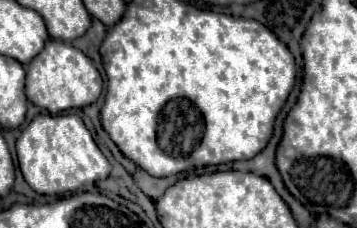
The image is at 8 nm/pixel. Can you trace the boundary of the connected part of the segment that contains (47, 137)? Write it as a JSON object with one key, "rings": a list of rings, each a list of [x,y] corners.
{"rings":[[[36,115],[30,125],[22,131],[22,135],[16,141],[16,155],[20,171],[26,179],[26,183],[40,195],[56,195],[66,191],[76,191],[84,183],[94,183],[100,179],[106,179],[110,175],[110,163],[94,143],[90,131],[86,129],[84,121],[78,115]]]}

